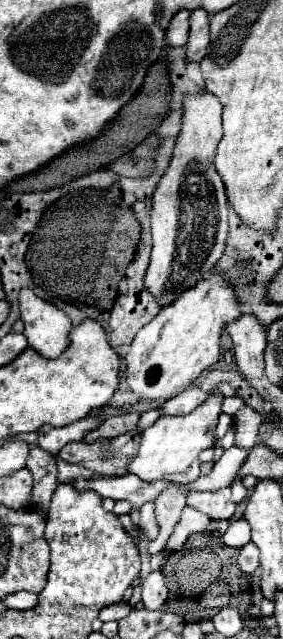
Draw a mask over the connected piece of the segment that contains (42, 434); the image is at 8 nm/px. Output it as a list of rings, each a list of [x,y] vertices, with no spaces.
[[[101,409],[91,411],[85,419],[75,421],[75,423],[65,425],[65,427],[43,425],[43,427],[37,431],[37,447],[43,449],[45,453],[57,455],[61,447],[65,447],[65,445],[71,443],[71,441],[81,441],[81,439],[83,439],[83,433],[95,429],[95,427],[99,425],[99,419],[97,419],[99,413],[101,413]]]

